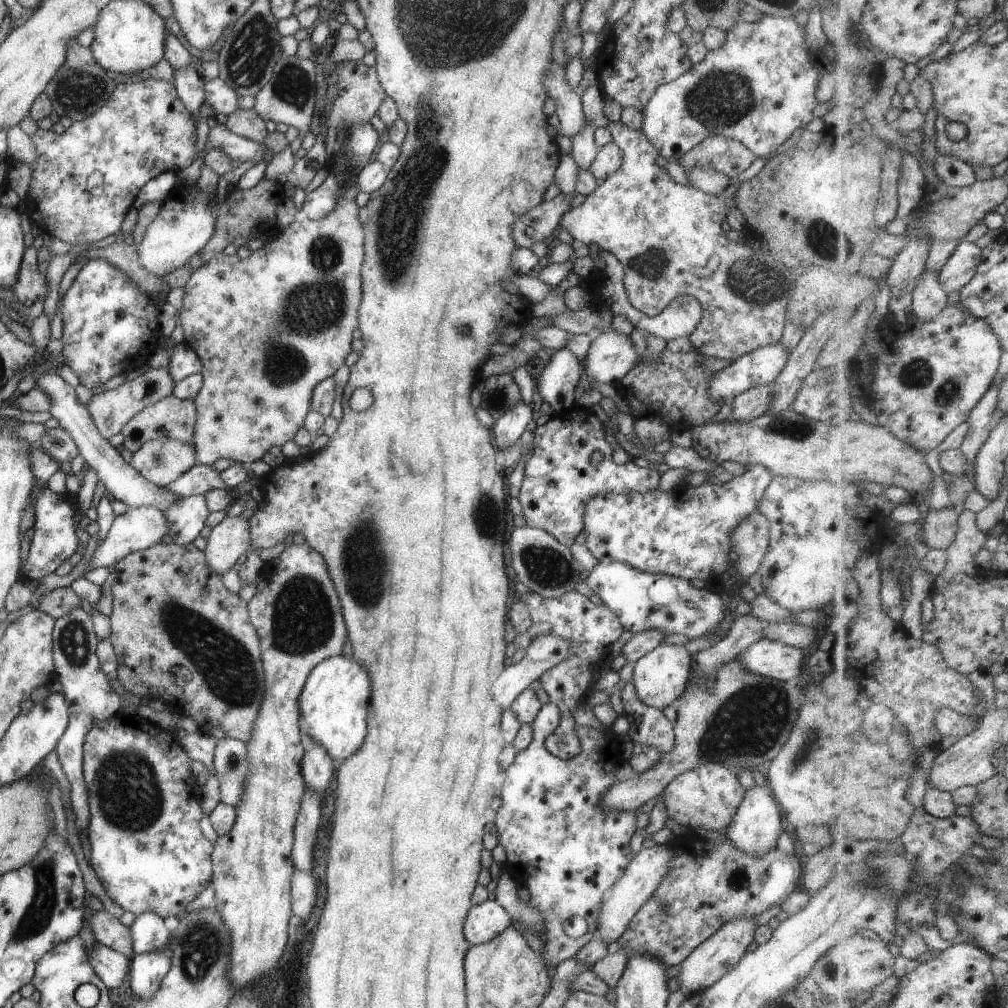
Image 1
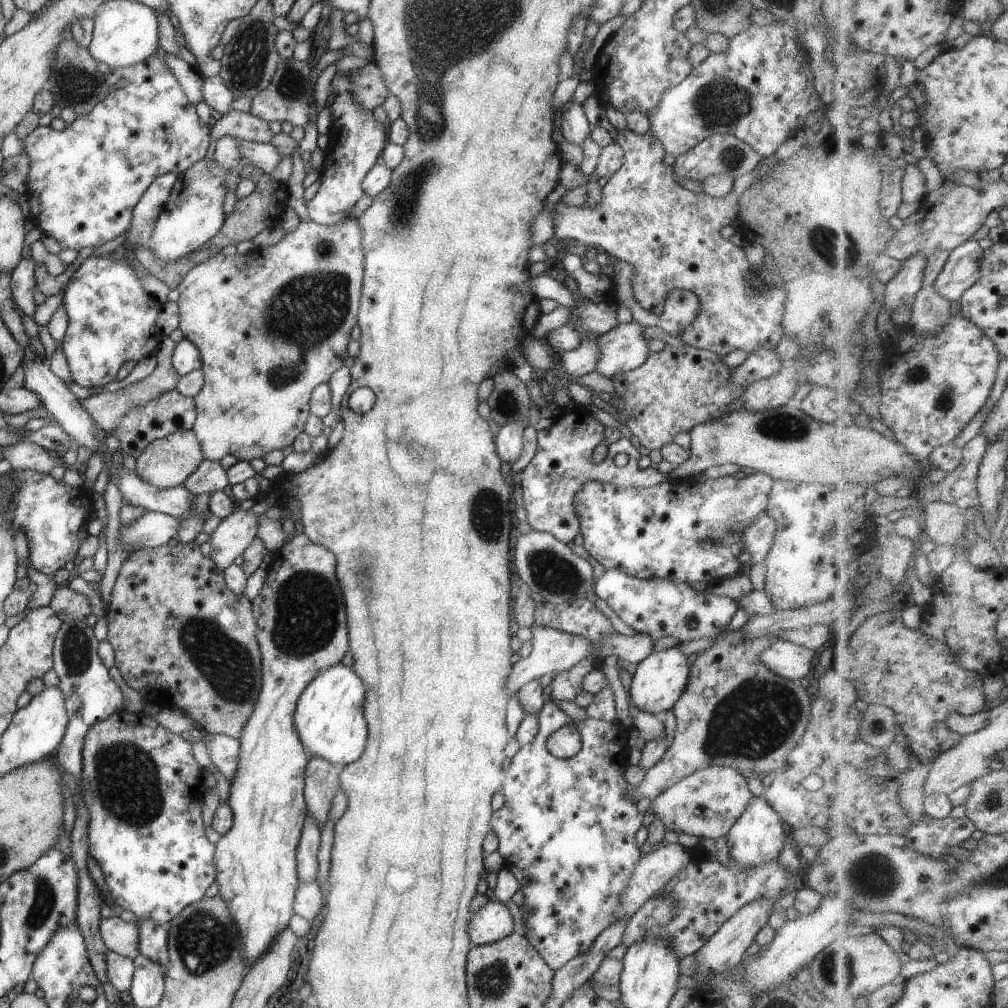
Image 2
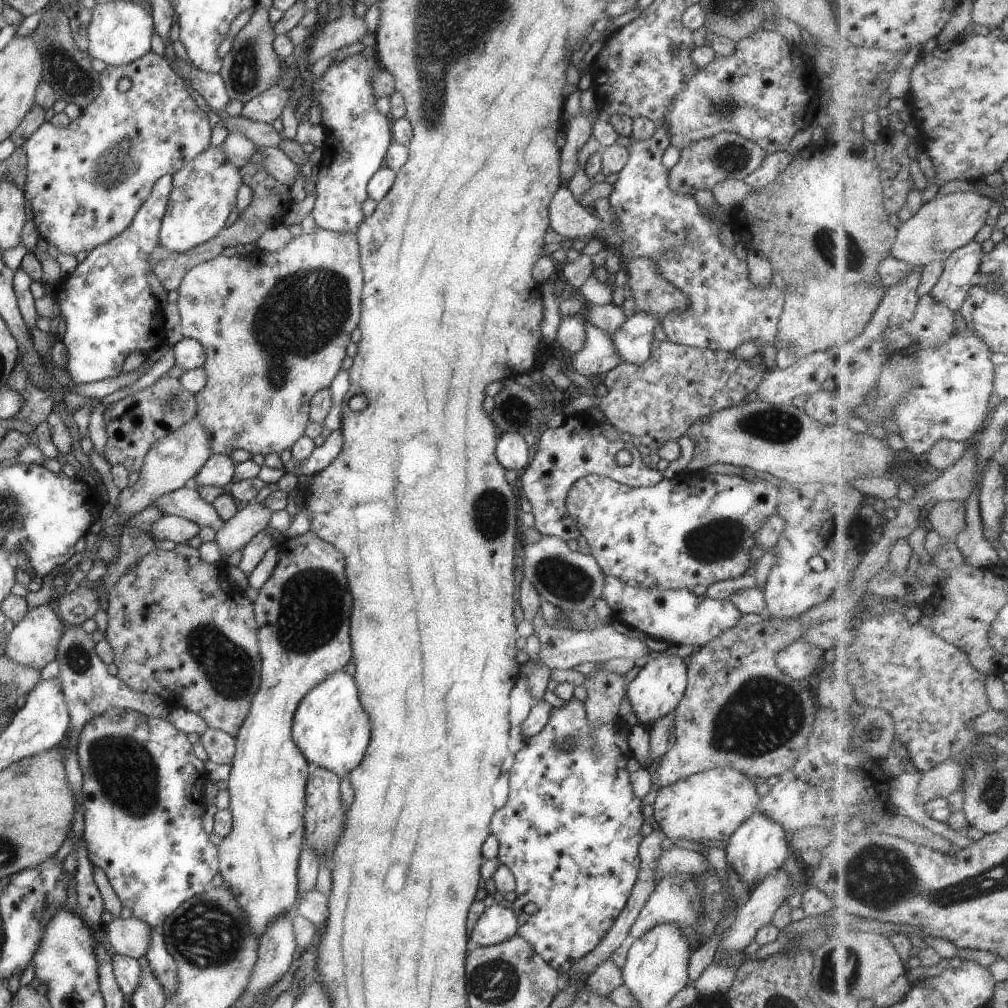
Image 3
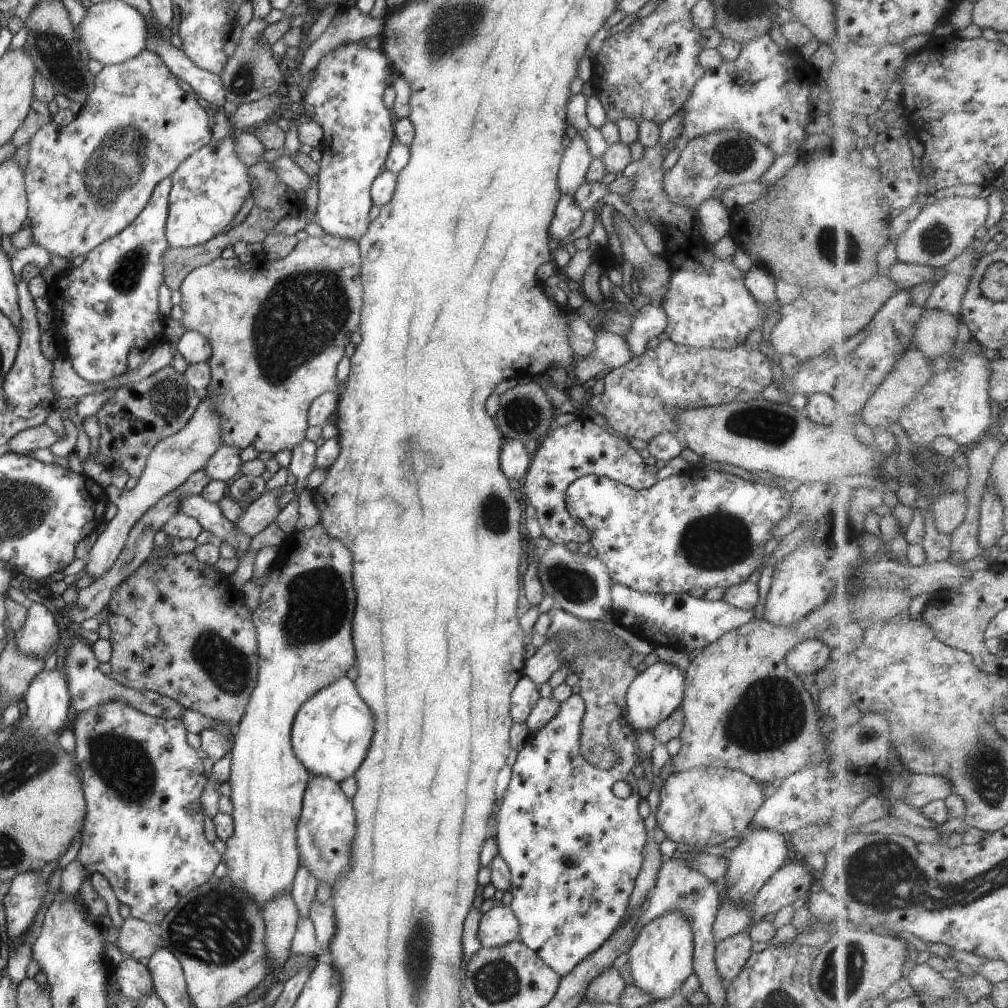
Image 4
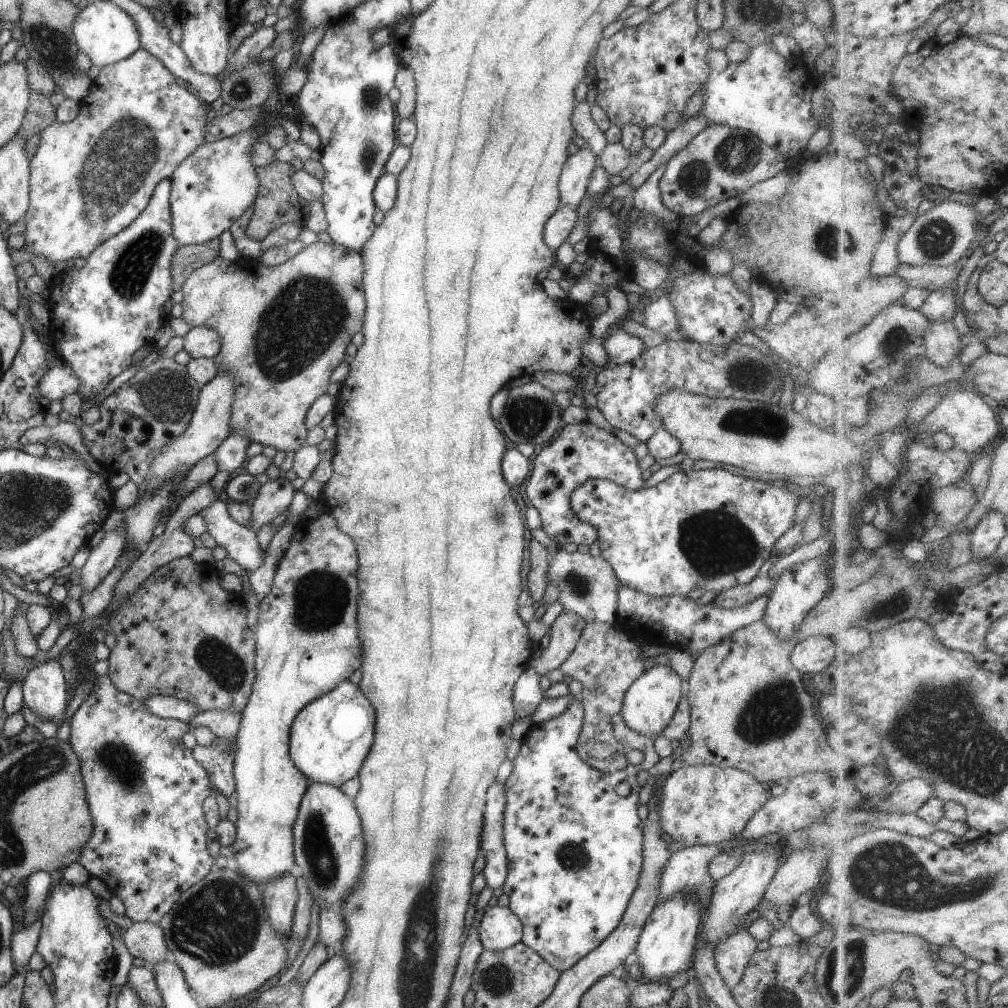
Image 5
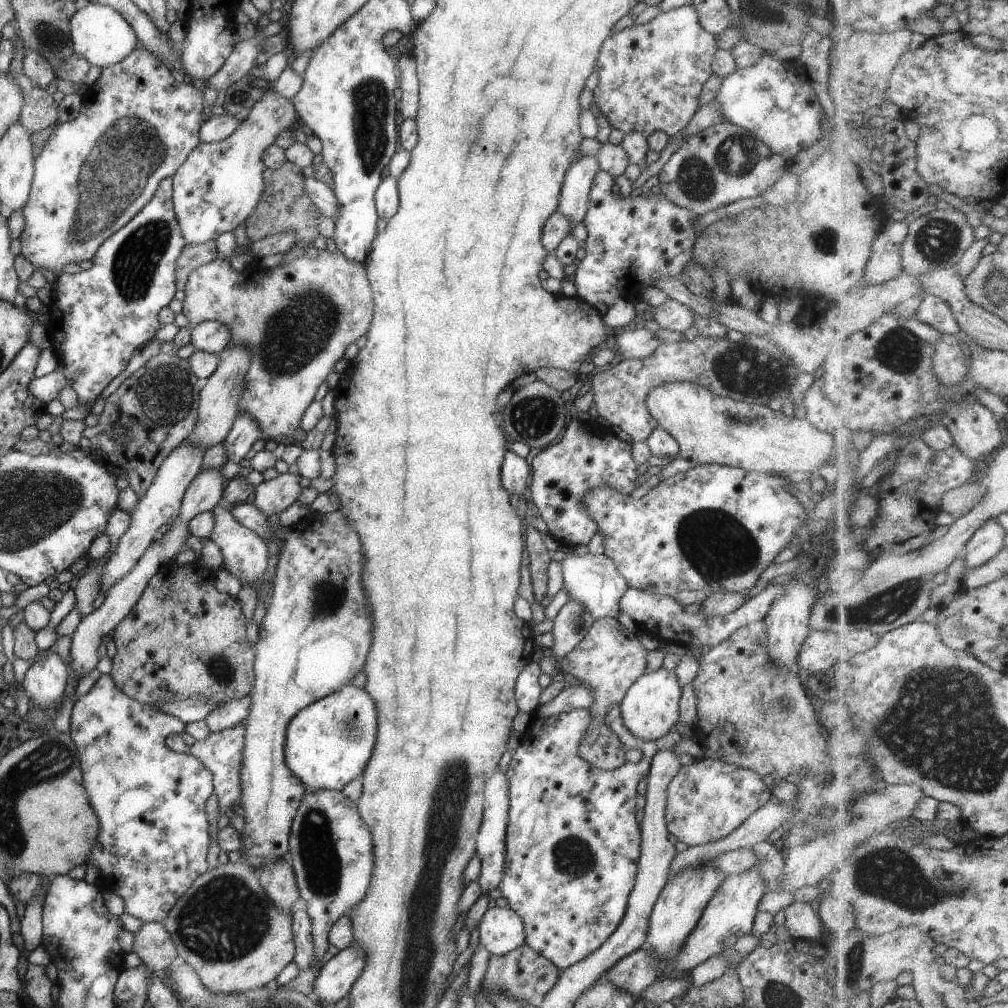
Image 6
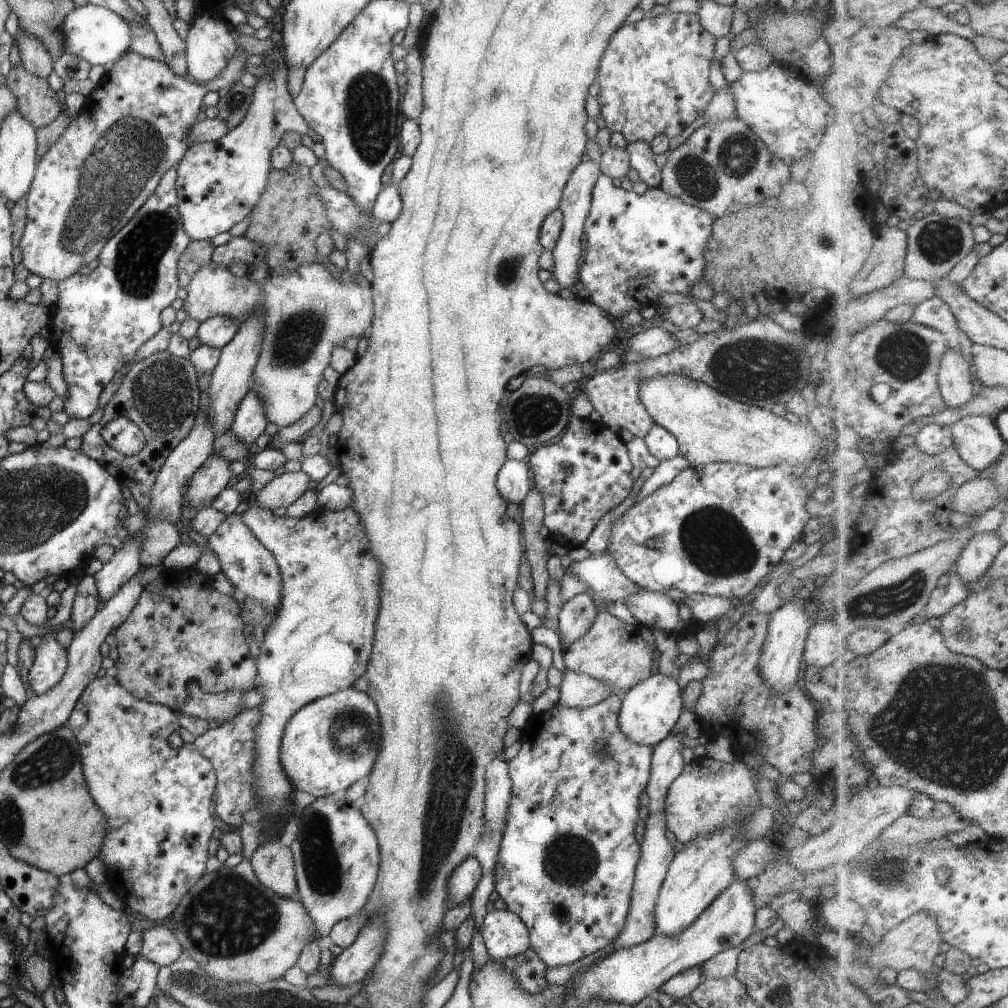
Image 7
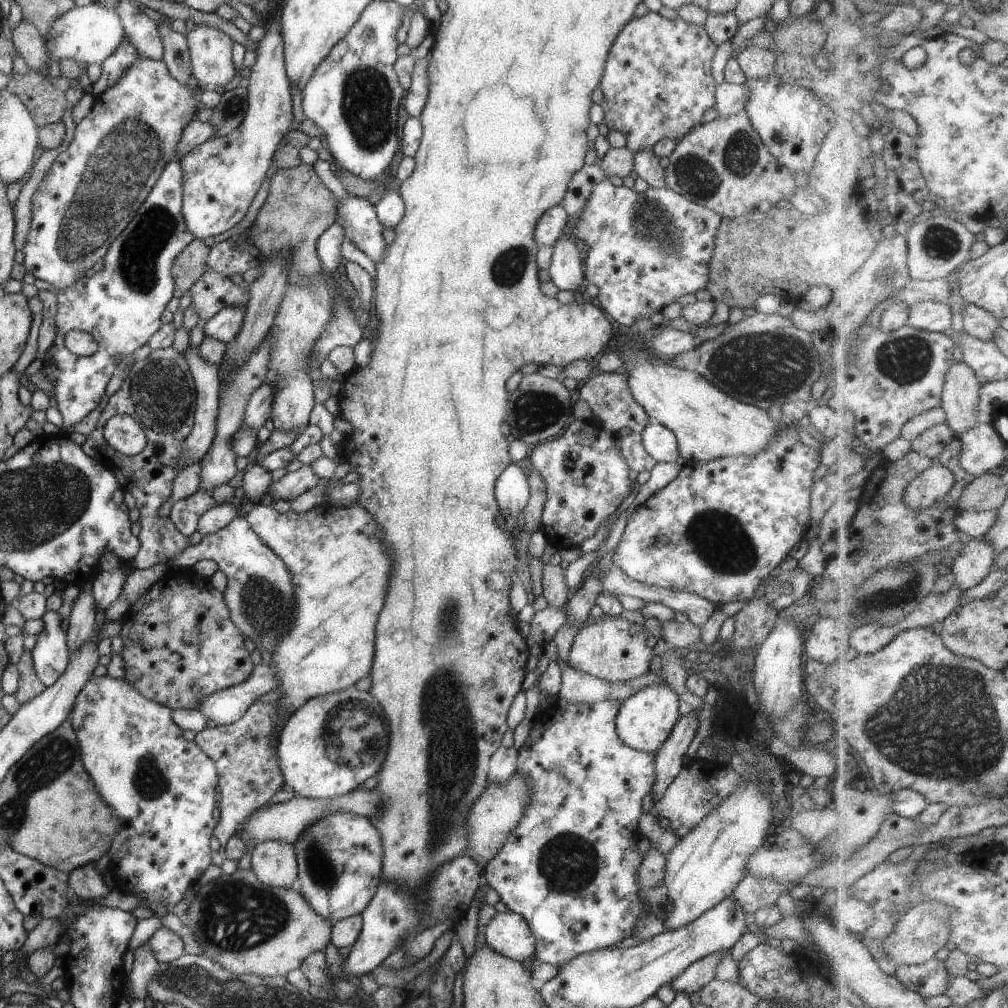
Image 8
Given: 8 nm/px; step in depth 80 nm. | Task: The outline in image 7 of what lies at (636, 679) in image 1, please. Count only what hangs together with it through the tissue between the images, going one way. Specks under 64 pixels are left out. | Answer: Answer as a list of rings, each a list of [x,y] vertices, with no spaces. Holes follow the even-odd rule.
[[[661,673],[648,676],[634,684],[623,694],[617,715],[620,733],[629,742],[639,746],[655,746],[662,741],[677,722],[682,707],[681,689],[674,678]]]

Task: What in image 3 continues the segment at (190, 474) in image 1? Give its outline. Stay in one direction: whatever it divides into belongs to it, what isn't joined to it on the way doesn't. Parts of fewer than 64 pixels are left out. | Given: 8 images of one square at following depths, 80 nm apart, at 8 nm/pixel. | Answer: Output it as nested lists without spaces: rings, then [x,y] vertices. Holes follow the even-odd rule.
[[[213,453],[203,463],[199,472],[191,478],[191,488],[198,490],[200,486],[222,487],[227,482],[232,481],[233,462],[229,459],[230,454]]]

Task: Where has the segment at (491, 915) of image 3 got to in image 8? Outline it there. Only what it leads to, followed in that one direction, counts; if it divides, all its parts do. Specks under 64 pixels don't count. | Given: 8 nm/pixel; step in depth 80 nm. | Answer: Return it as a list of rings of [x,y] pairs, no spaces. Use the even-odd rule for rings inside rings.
[[[495,913],[483,929],[486,945],[497,954],[520,963],[533,958],[534,936],[517,913]]]

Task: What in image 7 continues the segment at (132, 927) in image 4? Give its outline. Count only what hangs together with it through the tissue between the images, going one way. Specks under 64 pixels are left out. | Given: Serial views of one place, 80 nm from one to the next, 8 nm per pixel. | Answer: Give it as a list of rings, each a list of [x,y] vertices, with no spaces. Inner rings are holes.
[[[153,926],[143,931],[142,946],[139,954],[154,962],[159,968],[171,964],[184,955],[180,942],[165,926]]]

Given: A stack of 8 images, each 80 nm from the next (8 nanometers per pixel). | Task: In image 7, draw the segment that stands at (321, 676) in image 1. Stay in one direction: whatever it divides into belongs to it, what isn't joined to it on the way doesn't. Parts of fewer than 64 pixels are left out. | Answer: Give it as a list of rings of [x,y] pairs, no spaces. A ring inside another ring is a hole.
[[[347,687],[316,698],[295,711],[283,727],[279,745],[282,771],[295,788],[316,799],[344,792],[373,768],[379,748],[379,716],[375,702]]]

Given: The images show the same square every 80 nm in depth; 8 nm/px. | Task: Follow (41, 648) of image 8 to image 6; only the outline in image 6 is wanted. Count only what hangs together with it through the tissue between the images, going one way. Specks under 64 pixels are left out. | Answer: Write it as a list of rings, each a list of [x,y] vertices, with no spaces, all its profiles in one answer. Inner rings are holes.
[[[48,648],[24,673],[21,686],[30,700],[31,706],[42,706],[52,710],[55,703],[61,704],[65,690],[67,666],[55,652]]]

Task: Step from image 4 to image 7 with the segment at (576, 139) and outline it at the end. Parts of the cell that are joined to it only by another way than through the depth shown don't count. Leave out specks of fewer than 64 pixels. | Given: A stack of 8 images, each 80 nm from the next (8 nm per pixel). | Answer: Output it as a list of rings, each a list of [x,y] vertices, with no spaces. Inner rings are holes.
[[[596,161],[580,162],[571,171],[563,187],[558,204],[559,210],[562,212],[562,229],[555,246],[551,250],[553,259],[552,279],[559,284],[560,288],[578,286],[577,264],[579,264],[579,258],[581,258],[581,242],[579,240],[581,240],[583,223],[589,210],[590,194],[599,175],[599,165]]]

